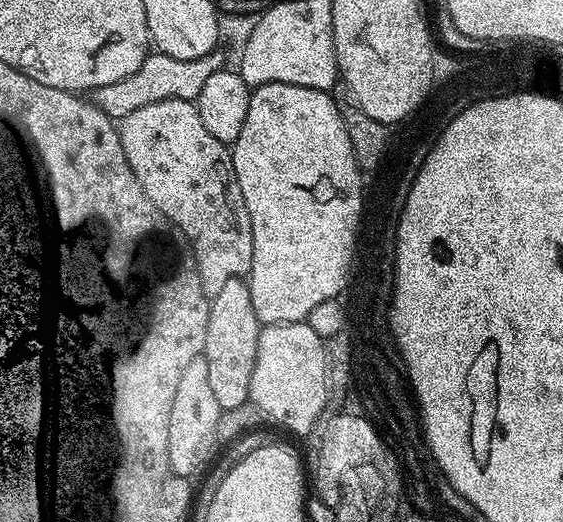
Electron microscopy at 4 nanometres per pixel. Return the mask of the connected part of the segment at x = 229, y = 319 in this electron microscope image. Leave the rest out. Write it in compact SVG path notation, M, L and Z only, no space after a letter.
M246 279L230 280L217 290L217 294L210 297L211 309L209 310L209 326L205 334L205 346L203 351L209 366L209 381L213 386L214 397L221 408L236 408L248 403L251 394L251 379L253 378L253 366L257 362L257 342L261 325L257 314L253 310L253 298L251 297L251 286Z

